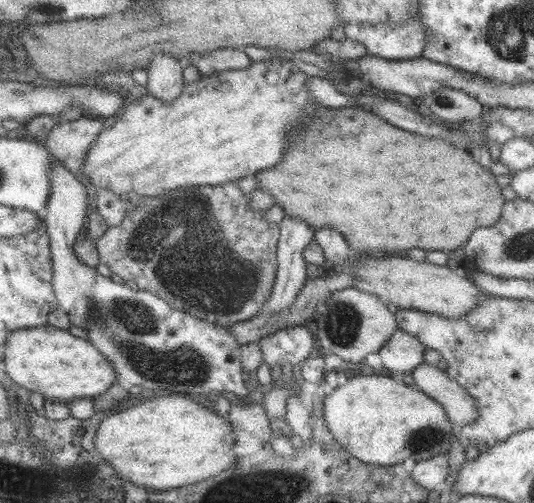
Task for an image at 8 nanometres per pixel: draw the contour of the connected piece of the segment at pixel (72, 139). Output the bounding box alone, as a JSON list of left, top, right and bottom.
[44,115,108,182]

